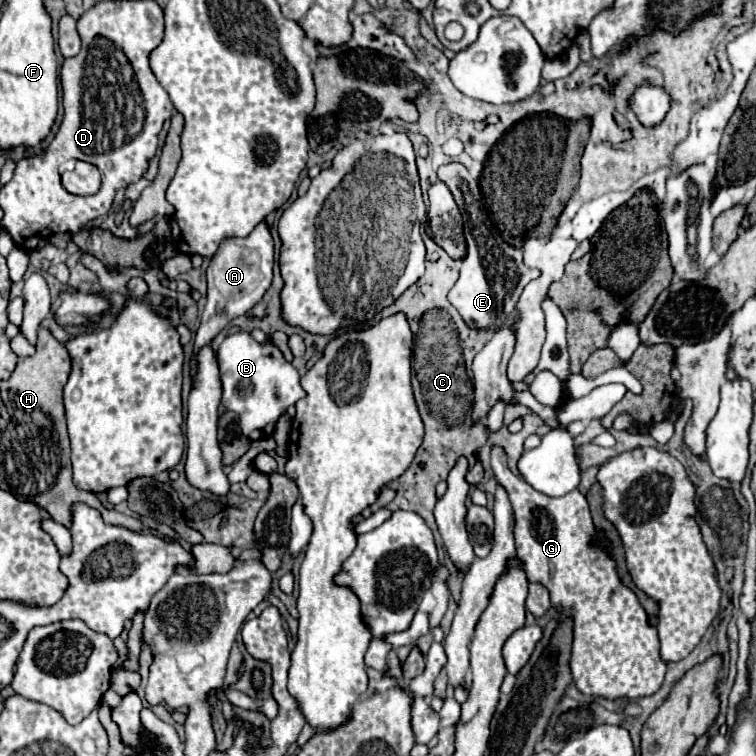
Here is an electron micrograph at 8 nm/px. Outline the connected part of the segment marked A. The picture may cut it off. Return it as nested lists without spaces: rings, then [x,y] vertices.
[[[260,223],[250,233],[250,237],[244,239],[230,237],[220,243],[216,255],[210,259],[210,265],[206,269],[208,297],[206,297],[206,307],[202,311],[202,323],[194,339],[194,355],[190,359],[192,377],[196,375],[196,353],[204,345],[208,345],[232,319],[246,315],[262,299],[264,291],[270,287],[272,281],[272,265],[274,265],[274,241],[270,237],[266,223]]]

